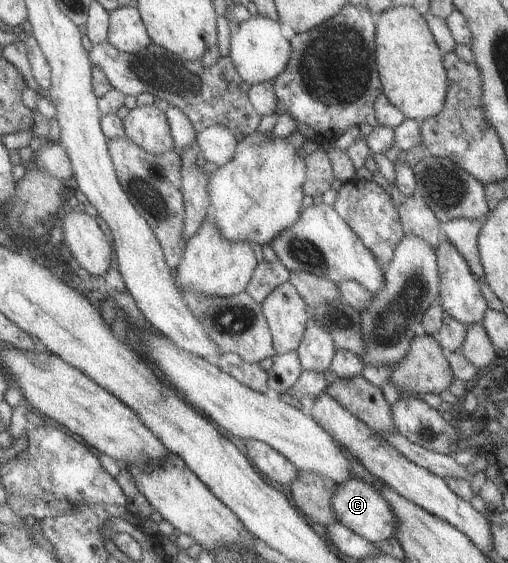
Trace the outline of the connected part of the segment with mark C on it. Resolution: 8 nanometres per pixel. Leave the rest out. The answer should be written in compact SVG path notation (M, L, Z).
M348 477L336 485L330 498L330 507L335 515L335 521L370 543L378 543L394 537L396 518L393 516L390 506L378 491L370 487L364 480Z

